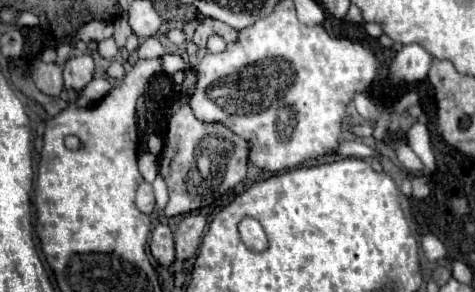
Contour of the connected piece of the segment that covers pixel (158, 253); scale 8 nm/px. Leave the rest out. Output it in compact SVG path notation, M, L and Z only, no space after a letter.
M158 224L152 230L152 242L150 242L150 252L154 260L160 266L170 266L174 262L174 238L168 226Z

